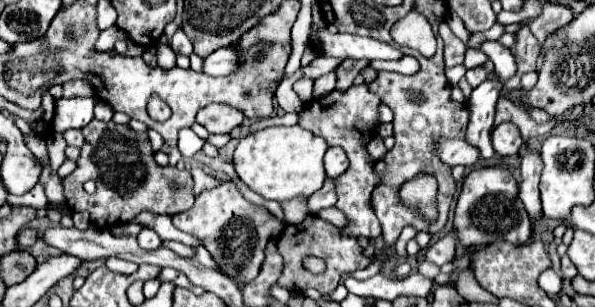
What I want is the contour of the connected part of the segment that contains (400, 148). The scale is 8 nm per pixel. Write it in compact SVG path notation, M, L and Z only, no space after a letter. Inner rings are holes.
M437 38L435 56L425 58L415 53L414 57L420 62L419 74L403 76L403 74L395 74L395 72L379 72L377 80L369 84L369 90L373 94L377 94L381 98L381 102L385 102L395 114L395 120L393 120L395 148L389 150L385 154L385 158L381 158L375 164L375 174L379 174L379 184L377 184L377 190L373 190L375 214L383 228L385 246L391 246L399 238L403 226L407 226L407 224L413 224L419 232L427 230L431 234L439 232L445 226L447 214L449 214L449 208L453 202L453 194L455 194L455 180L451 176L449 166L441 164L441 160L437 160L437 156L433 154L433 140L439 136L463 138L465 130L467 130L469 116L471 116L465 104L453 102L449 98L451 88L443 76L443 39ZM415 92L419 92L423 96L421 102L415 102ZM417 174L433 174L437 178L437 184L439 184L437 212L439 212L439 216L435 222L425 222L423 218L415 216L407 206L401 206L399 188L403 182L415 178Z

